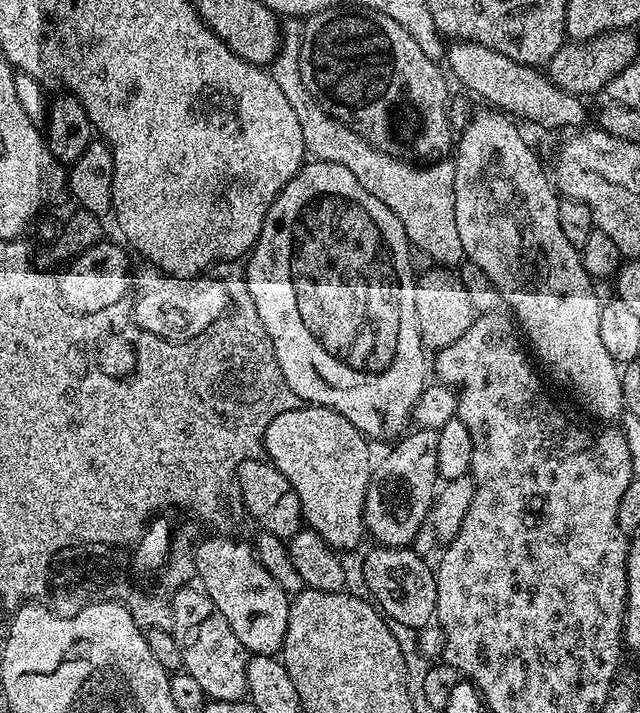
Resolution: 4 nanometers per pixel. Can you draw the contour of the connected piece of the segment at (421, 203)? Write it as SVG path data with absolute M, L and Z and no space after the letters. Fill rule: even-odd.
M288 22L283 25L280 53L272 59L270 71L278 90L282 90L286 102L290 102L294 115L298 117L305 153L318 160L346 166L346 170L350 170L350 174L358 178L358 183L374 198L378 198L378 202L385 204L396 215L398 222L402 222L408 243L413 249L421 248L432 262L440 266L459 266L465 263L462 242L458 238L458 226L454 222L454 163L442 159L417 166L399 156L381 152L372 144L366 143L358 133L335 120L310 94L310 90L306 90L306 82L302 82L301 31L299 23Z

